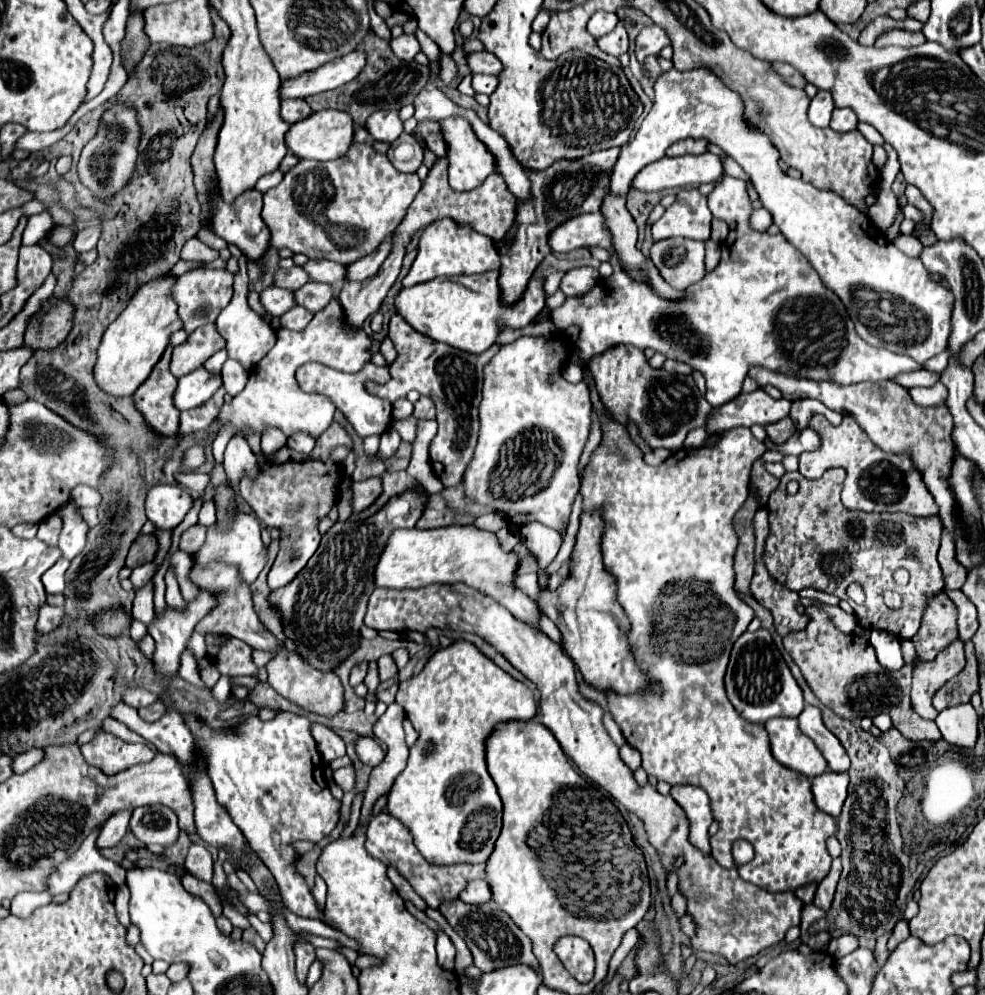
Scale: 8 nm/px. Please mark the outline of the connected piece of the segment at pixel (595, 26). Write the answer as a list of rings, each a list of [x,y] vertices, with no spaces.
[[[595,12],[591,18],[589,18],[589,22],[587,22],[587,30],[589,30],[589,34],[591,36],[595,36],[595,38],[599,38],[599,36],[605,36],[607,32],[611,32],[613,28],[615,28],[615,24],[617,24],[617,14],[615,12]]]

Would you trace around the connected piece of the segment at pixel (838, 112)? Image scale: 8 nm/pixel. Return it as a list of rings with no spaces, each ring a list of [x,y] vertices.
[[[835,108],[833,110],[833,118],[831,118],[831,128],[835,132],[849,132],[849,130],[855,130],[857,128],[857,116],[853,110],[849,108]]]

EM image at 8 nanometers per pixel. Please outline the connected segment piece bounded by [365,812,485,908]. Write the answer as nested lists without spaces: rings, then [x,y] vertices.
[[[381,812],[371,818],[367,828],[367,840],[365,850],[369,856],[379,858],[385,866],[393,866],[409,880],[413,890],[427,902],[431,908],[439,908],[445,900],[455,900],[459,892],[473,880],[485,878],[485,864],[453,864],[453,866],[433,866],[425,862],[425,858],[419,854],[419,850],[413,844],[411,834],[405,830],[405,826],[391,818],[387,812]]]

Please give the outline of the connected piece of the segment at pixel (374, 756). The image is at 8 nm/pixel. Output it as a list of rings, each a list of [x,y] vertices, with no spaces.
[[[359,736],[355,740],[355,752],[357,758],[367,766],[377,766],[385,756],[385,752],[381,750],[379,742],[373,736]]]

